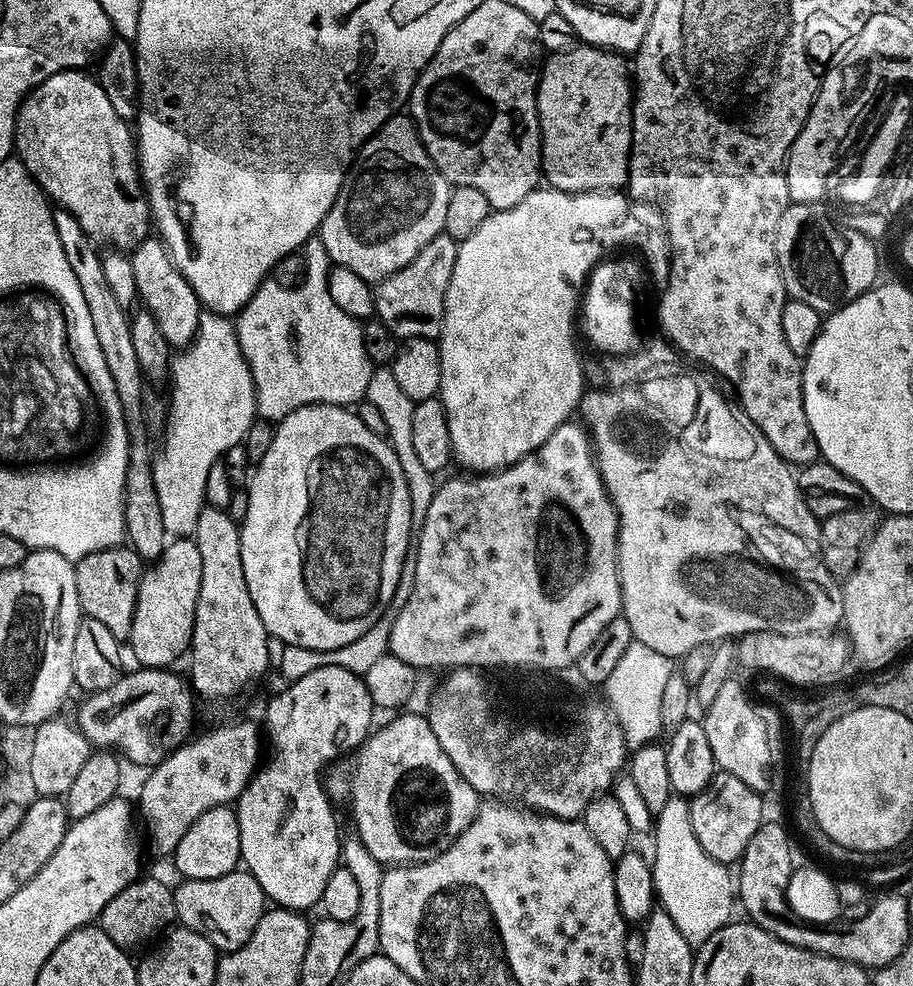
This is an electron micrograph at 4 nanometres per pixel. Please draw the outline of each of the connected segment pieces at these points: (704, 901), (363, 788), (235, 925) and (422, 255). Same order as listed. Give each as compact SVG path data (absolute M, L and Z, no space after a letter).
M672 795L666 802L666 806L662 806L662 810L655 813L654 816L654 833L656 837L652 840L652 852L650 851L650 863L652 866L652 877L654 878L654 886L656 887L656 899L659 907L664 908L666 914L670 916L674 925L678 926L679 933L686 938L693 946L699 946L706 942L706 938L710 938L710 934L714 934L722 925L729 923L733 919L732 904L734 908L734 876L730 873L729 865L719 864L714 858L710 858L710 854L706 854L706 850L702 850L702 842L698 842L698 838L694 838L694 826L690 826L690 810L688 809L689 801L683 796Z
M402 714L393 715L396 717L385 728L377 727L369 735L352 758L356 760L333 763L326 776L329 797L336 802L352 800L355 835L360 837L366 850L370 850L370 854L385 866L420 864L442 854L464 833L466 826L470 826L476 817L476 809L482 803L474 786L458 774L454 762L446 758L446 750L438 746L438 738L434 738L434 730L430 730L427 719L423 715L398 715Z
M233 870L218 878L187 878L174 888L176 920L183 927L202 934L221 953L233 952L247 942L254 934L254 926L264 917L266 897L262 886L246 870Z
M446 235L435 236L402 270L390 274L390 278L375 285L376 316L401 341L432 342L439 337L444 325L444 303L450 278L454 274L454 262L460 245Z

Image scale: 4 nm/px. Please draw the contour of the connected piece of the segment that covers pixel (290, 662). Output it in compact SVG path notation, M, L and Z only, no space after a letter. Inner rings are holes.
M378 366L372 371L370 383L368 384L366 397L367 403L376 406L381 411L382 418L385 419L387 428L387 439L398 458L398 464L402 467L403 477L406 478L407 493L410 494L411 506L411 537L408 540L406 556L403 559L402 572L399 575L397 589L390 600L389 606L383 612L382 617L366 630L361 638L356 638L347 646L339 647L336 650L320 651L309 650L302 646L285 645L280 651L280 672L286 682L305 677L313 670L321 669L322 666L341 666L359 676L363 676L376 661L388 652L390 630L398 614L402 612L404 606L409 601L411 591L414 590L415 571L418 568L418 542L421 538L422 525L426 522L427 511L430 510L430 503L437 490L435 475L423 468L422 462L415 453L415 447L411 439L411 419L413 417L413 406L415 402L408 398L404 391L394 379L391 367Z

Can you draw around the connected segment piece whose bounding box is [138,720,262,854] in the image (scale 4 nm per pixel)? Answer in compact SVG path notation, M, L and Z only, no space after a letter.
M240 720L237 724L224 724L221 728L216 728L213 732L208 732L205 736L200 736L195 740L195 738L189 739L187 742L180 745L179 748L172 749L159 764L155 765L151 769L152 772L144 780L144 785L140 788L140 808L138 804L138 816L144 819L144 824L148 827L148 836L152 839L152 844L160 852L168 852L168 854L175 853L178 842L182 842L182 834L186 834L186 830L194 823L199 816L206 814L206 810L211 808L222 808L231 805L233 802L239 800L242 790L247 784L249 784L256 775L258 769L262 764L262 752L260 756L260 740L262 744L262 728L259 723L251 724L248 720Z

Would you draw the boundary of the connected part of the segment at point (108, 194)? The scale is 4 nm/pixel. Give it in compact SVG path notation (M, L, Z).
M67 68L58 74L50 74L50 78L46 78L41 84L35 84L24 95L24 100L20 103L20 109L16 112L16 125L14 126L14 138L12 139L14 152L19 163L23 164L28 173L36 179L36 185L39 186L41 193L47 196L56 208L64 208L72 214L78 220L78 226L82 226L82 230L92 241L100 246L108 244L104 246L112 250L133 250L150 236L154 228L148 197L144 195L144 186L140 183L140 165L136 162L134 132L129 121L123 120L118 114L118 110L114 110L110 98L106 98L106 90L102 90L99 79L95 75L87 76L88 74L87 71L79 68Z

